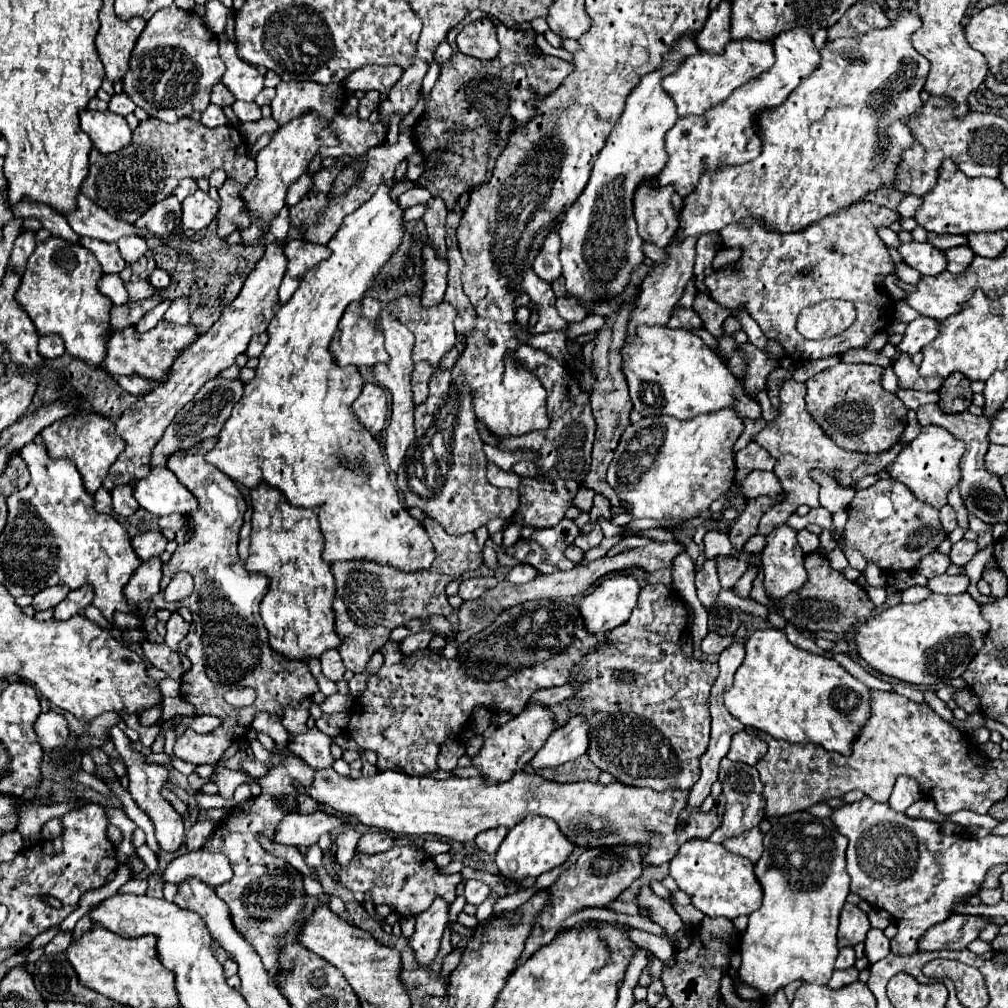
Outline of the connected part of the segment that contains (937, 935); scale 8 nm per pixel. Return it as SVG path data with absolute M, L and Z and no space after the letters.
M954 915L944 923L930 927L920 939L920 951L936 951L936 949L966 949L970 941L978 939L980 931L990 925L986 917L980 915Z

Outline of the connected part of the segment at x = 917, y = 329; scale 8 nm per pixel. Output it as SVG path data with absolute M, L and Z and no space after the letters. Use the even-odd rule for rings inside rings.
M918 317L912 323L908 323L908 329L904 333L904 339L898 343L898 349L908 355L914 355L922 347L932 343L932 339L936 339L938 335L940 335L940 323L936 319Z

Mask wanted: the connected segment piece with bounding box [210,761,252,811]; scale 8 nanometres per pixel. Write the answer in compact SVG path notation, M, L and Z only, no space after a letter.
M220 761L218 765L216 765L216 769L214 769L214 773L212 773L212 777L210 777L216 785L218 785L218 793L226 799L226 805L224 805L224 811L228 811L232 805L234 805L234 789L238 787L238 785L242 785L242 783L252 783L252 777L248 777L246 773L242 773L242 771L232 771L232 769L228 769L228 767L224 767L224 761Z

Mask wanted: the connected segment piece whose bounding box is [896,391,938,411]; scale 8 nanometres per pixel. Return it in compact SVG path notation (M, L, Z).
M898 391L896 393L900 397L900 401L908 407L908 409L918 409L924 403L936 403L938 397L930 397L928 393L918 393L918 391Z

